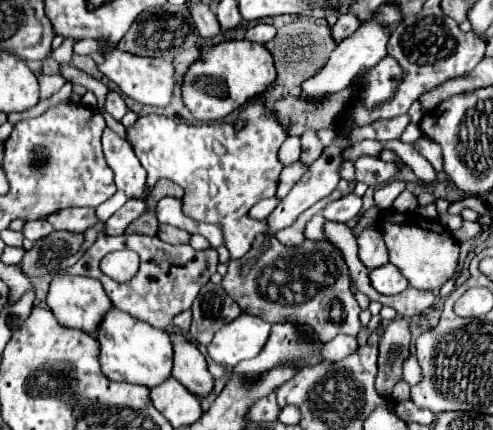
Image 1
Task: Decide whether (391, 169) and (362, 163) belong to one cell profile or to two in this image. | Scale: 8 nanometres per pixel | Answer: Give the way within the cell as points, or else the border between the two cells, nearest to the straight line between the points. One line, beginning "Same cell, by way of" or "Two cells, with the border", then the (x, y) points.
Same cell, by way of (382, 168)

